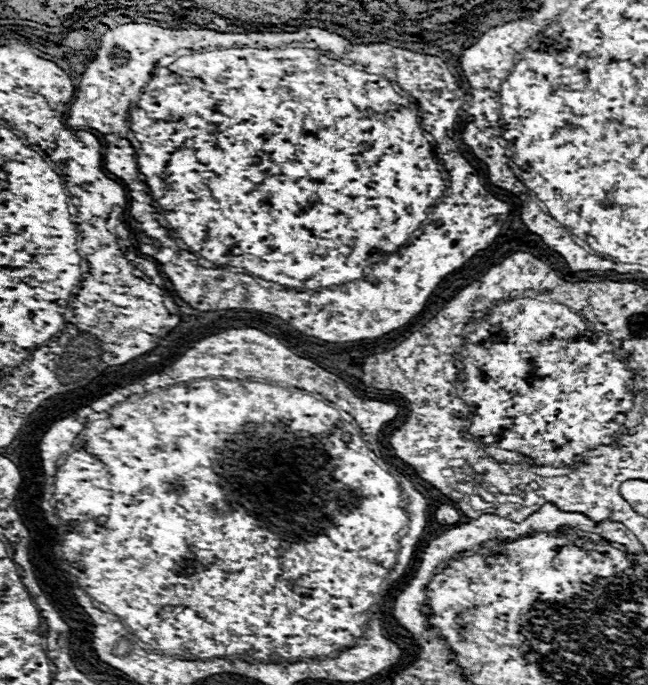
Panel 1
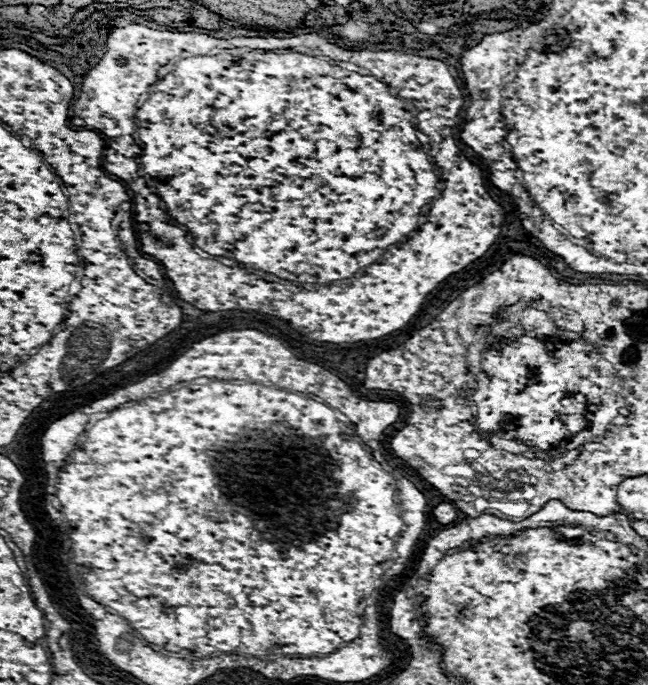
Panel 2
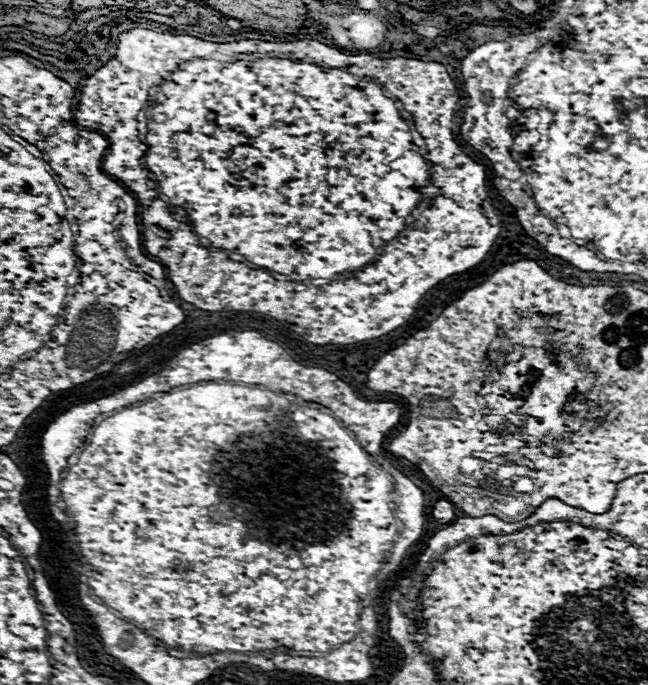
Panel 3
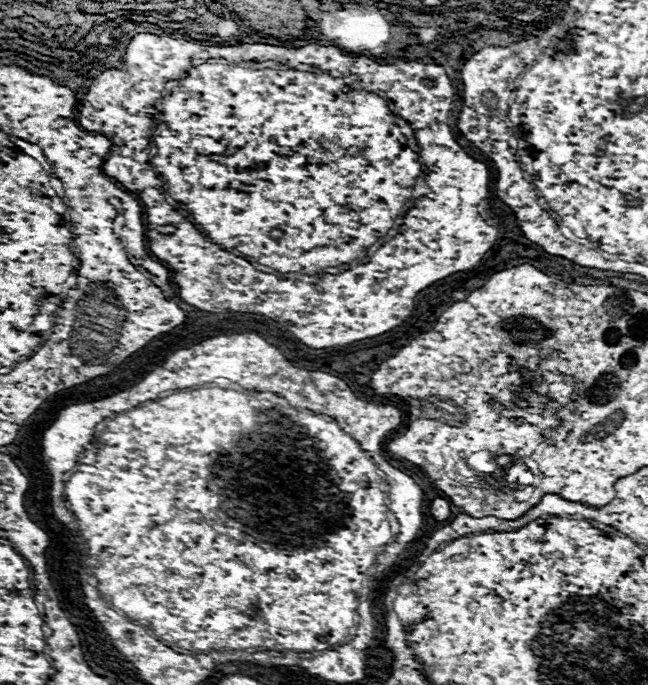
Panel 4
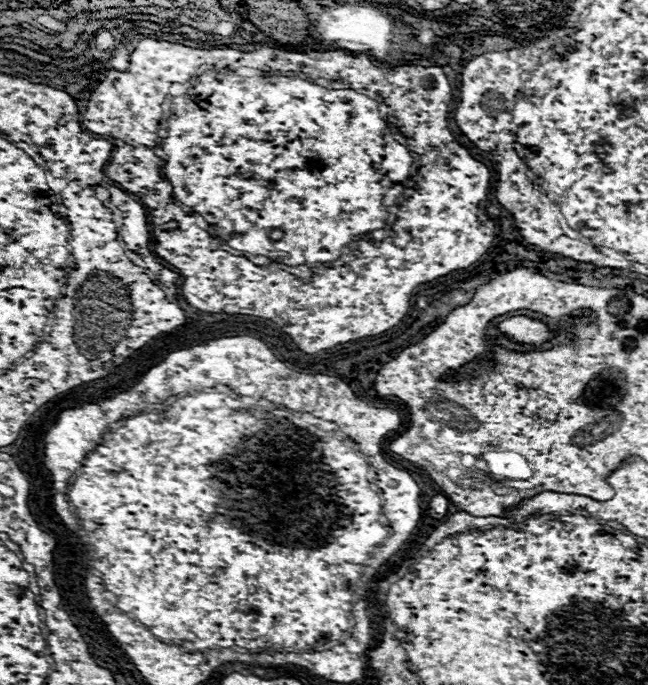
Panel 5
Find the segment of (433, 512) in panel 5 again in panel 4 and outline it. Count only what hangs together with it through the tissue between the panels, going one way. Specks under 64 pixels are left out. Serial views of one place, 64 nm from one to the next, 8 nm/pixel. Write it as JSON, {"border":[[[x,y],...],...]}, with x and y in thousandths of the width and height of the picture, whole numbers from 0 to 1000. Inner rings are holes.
{"border":[[[670,727],[664,736],[664,750],[673,759],[688,759],[694,753],[694,733],[685,727]]]}

